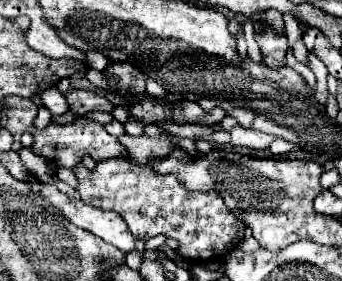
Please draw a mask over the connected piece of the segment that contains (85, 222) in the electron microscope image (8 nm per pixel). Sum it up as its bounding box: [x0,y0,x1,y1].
[41,184,135,252]

